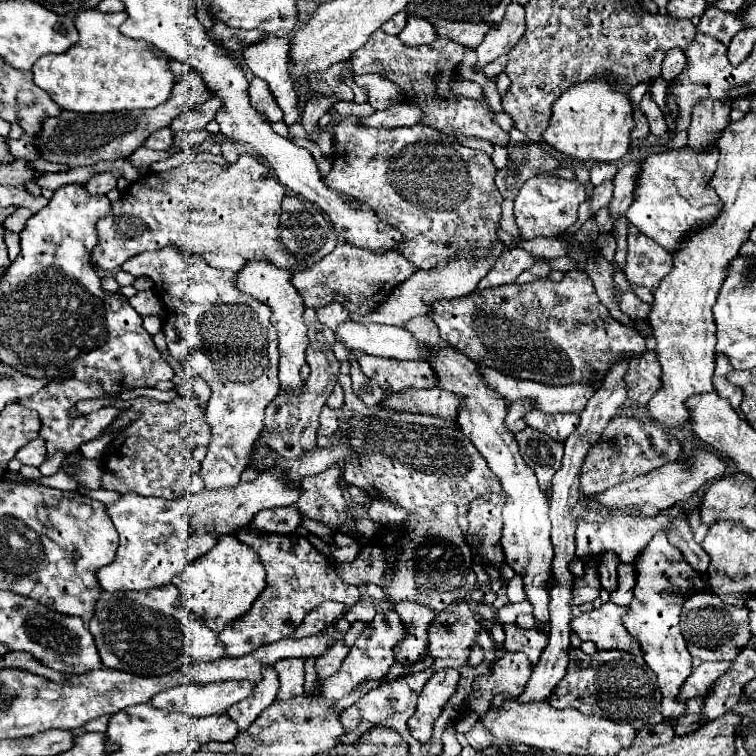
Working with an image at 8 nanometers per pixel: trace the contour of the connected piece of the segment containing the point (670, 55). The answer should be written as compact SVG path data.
M673 48L673 50L667 52L667 56L665 56L665 60L663 60L661 76L663 76L667 82L671 82L671 80L675 80L685 68L687 68L687 58L685 58L683 50Z

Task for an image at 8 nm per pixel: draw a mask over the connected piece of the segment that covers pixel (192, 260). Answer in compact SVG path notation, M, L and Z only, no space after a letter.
M163 248L157 252L145 252L141 256L133 256L127 260L121 270L133 274L135 278L147 276L155 282L155 292L161 296L167 308L167 320L163 324L163 332L167 336L167 348L173 358L181 364L193 368L199 376L207 380L213 394L205 410L205 420L211 426L211 442L205 460L201 462L201 478L207 488L233 488L241 482L243 470L249 466L251 452L261 434L265 408L279 394L277 380L277 332L269 322L271 310L243 294L235 286L235 272L211 268L201 256L185 256L175 248Z

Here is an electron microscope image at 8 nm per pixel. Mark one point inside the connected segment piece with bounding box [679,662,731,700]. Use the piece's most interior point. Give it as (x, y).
(704, 676)

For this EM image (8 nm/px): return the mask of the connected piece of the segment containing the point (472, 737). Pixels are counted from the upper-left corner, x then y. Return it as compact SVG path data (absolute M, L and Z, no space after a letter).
M477 720L473 730L467 734L467 740L475 750L485 750L493 742L493 736L489 736L489 732L485 732L485 726L481 724L481 720Z

